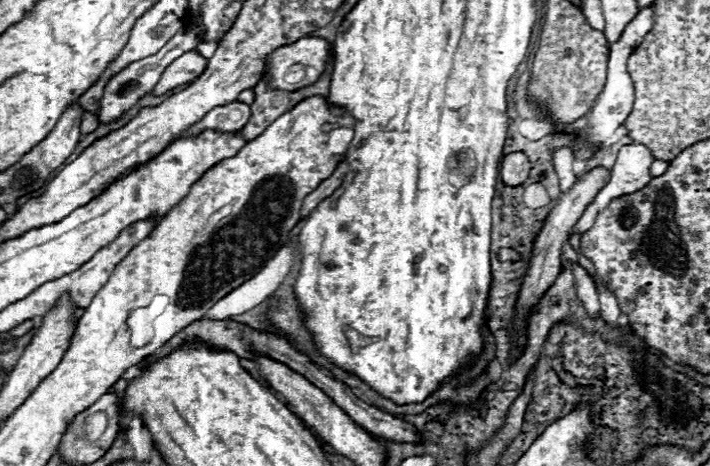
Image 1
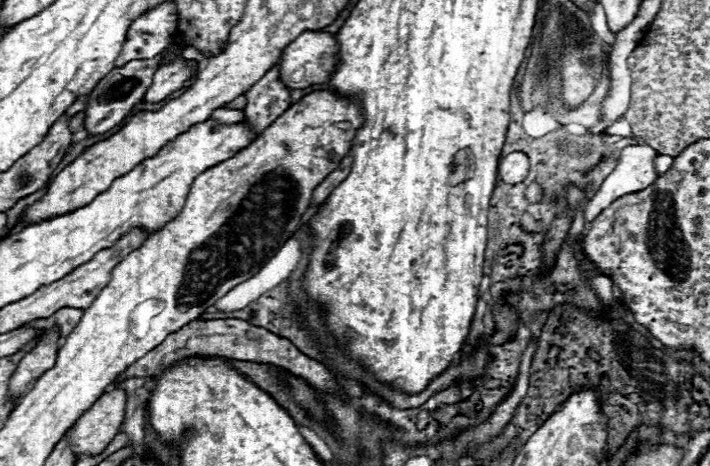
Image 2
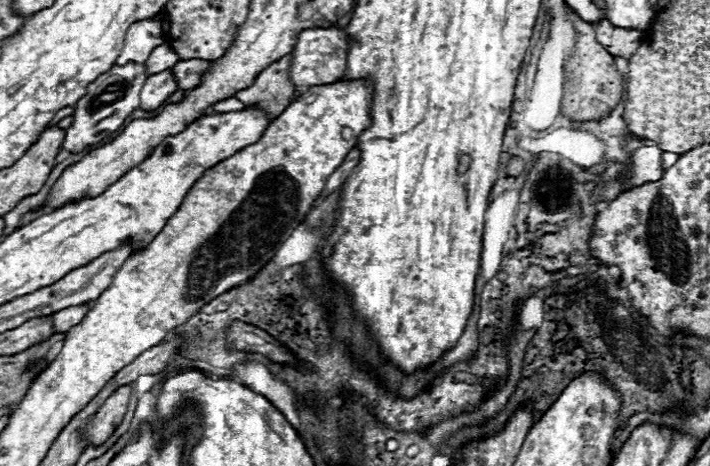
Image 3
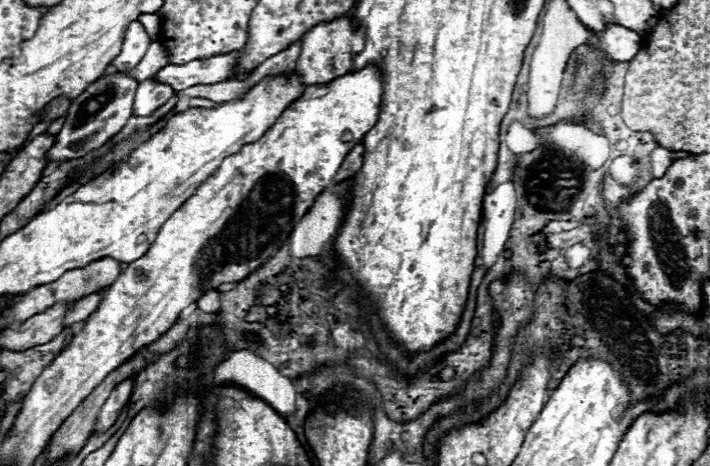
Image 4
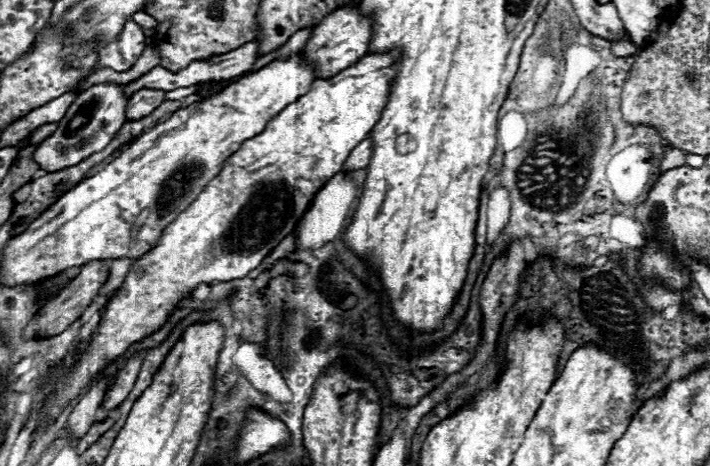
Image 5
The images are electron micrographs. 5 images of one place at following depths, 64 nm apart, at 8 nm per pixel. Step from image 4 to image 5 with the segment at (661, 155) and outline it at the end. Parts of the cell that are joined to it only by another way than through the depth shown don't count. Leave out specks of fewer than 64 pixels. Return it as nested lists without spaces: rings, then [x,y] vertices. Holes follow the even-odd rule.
[[[668,150],[664,156],[662,156],[662,162],[660,162],[660,172],[666,172],[678,164],[684,164],[684,154],[688,152],[682,152],[682,150]]]

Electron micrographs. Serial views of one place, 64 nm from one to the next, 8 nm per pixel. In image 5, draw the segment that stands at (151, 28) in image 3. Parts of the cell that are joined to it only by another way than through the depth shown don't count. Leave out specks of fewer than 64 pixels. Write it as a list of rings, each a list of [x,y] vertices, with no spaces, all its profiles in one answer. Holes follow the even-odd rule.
[[[126,22],[122,38],[112,42],[108,48],[100,50],[100,68],[114,68],[116,72],[126,72],[142,56],[148,42],[142,28],[136,22]]]

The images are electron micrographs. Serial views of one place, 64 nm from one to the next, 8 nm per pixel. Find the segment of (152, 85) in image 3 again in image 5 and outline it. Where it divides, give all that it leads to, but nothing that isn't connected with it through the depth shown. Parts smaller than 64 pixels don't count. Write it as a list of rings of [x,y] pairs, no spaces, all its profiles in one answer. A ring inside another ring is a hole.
[[[138,90],[130,98],[130,108],[126,108],[128,120],[140,120],[148,116],[154,108],[158,108],[166,100],[166,90]]]

